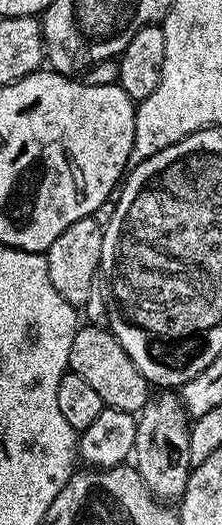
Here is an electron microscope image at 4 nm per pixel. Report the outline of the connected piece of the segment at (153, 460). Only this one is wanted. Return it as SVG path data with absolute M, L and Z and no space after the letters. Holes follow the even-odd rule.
M160 392L149 397L136 419L134 465L143 482L157 499L170 502L183 497L191 474L190 419L179 397L172 392ZM173 498L173 500L172 500Z

